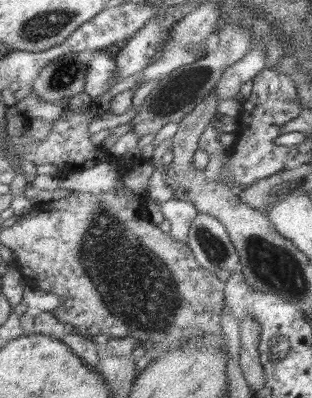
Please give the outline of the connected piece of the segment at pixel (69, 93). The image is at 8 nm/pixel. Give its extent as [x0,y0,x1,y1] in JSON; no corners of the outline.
[31,51,87,103]

